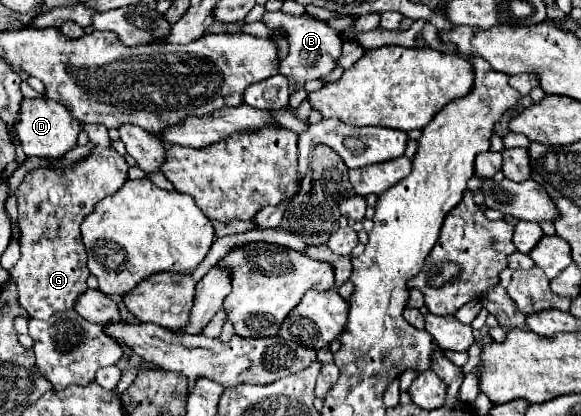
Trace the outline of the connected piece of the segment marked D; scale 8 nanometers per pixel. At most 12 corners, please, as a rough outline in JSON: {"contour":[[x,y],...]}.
{"contour":[[24,98],[16,134],[26,156],[58,158],[82,130],[60,102]]}

